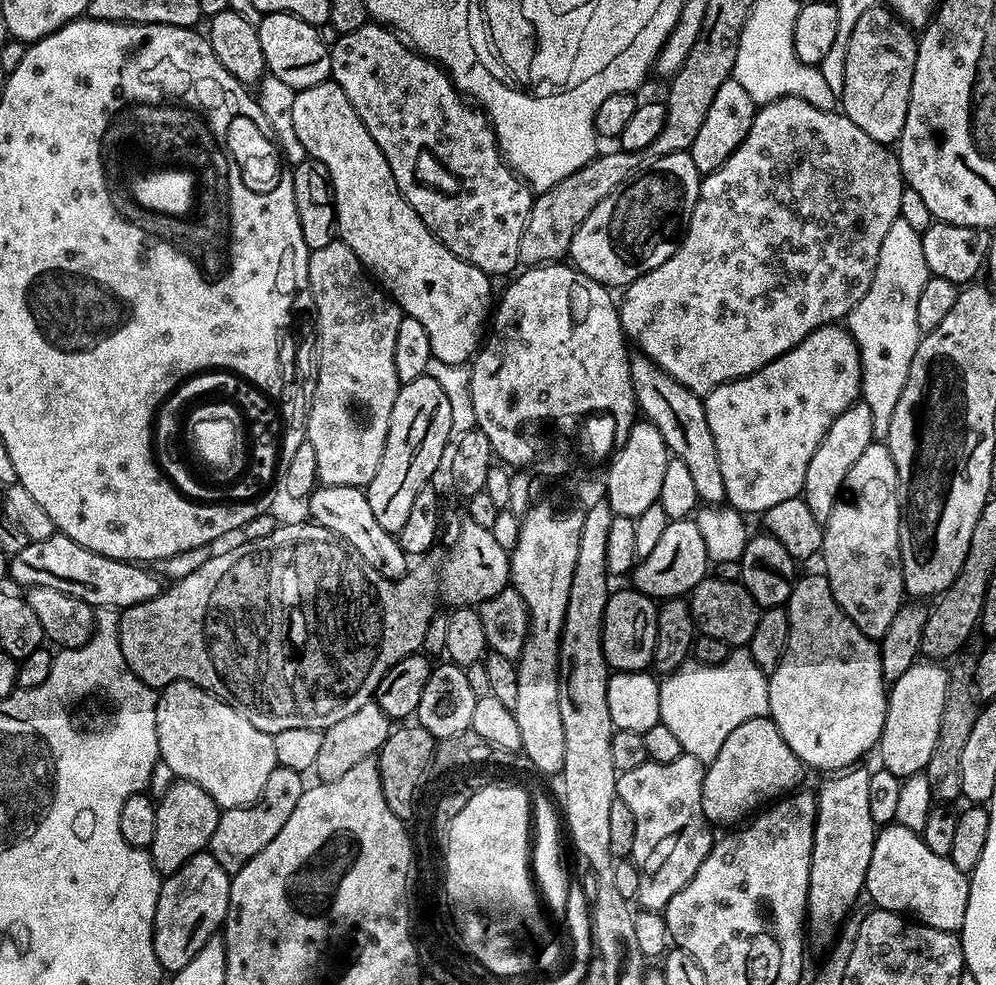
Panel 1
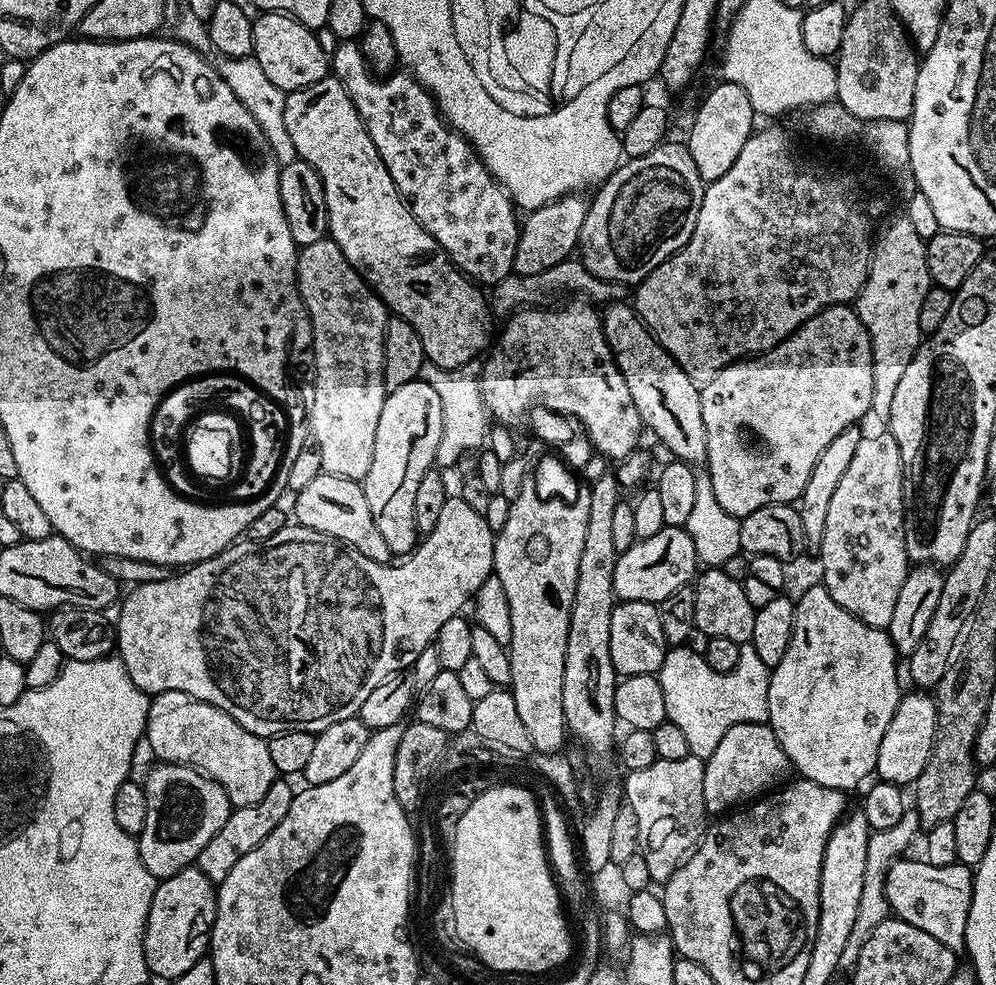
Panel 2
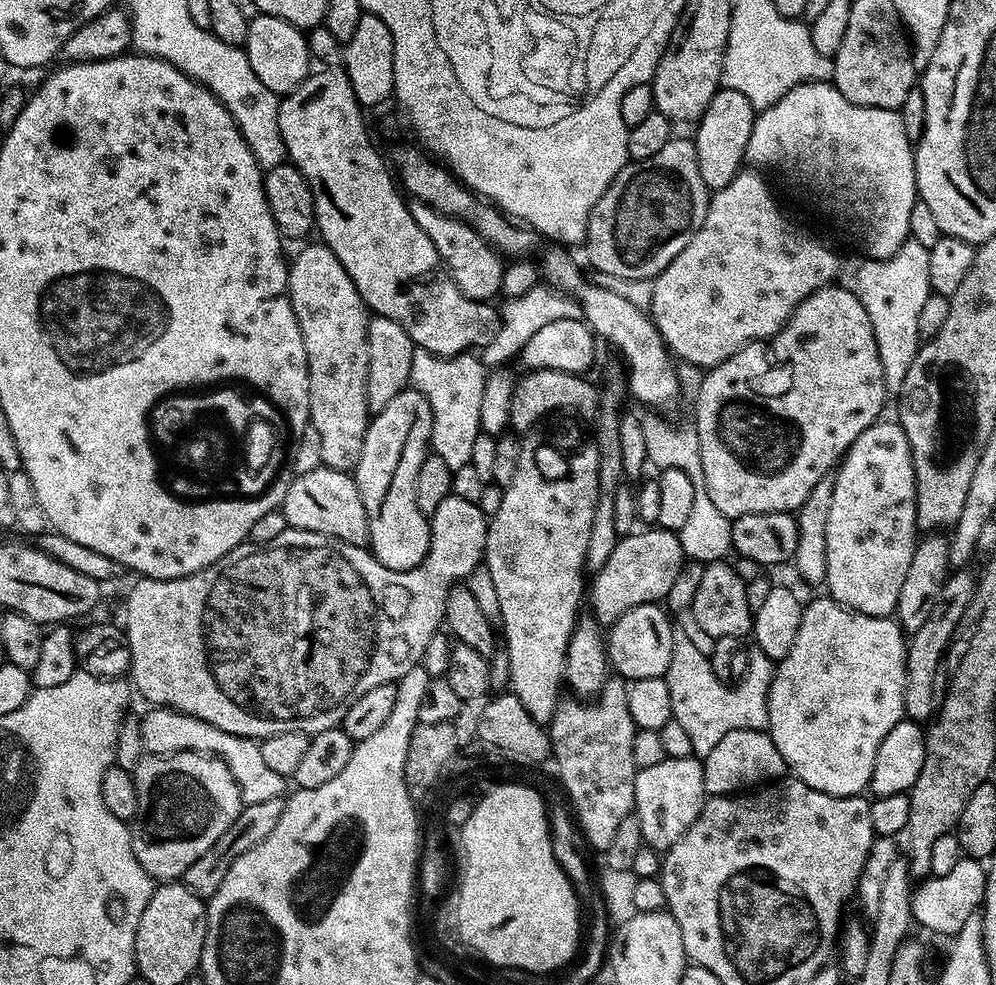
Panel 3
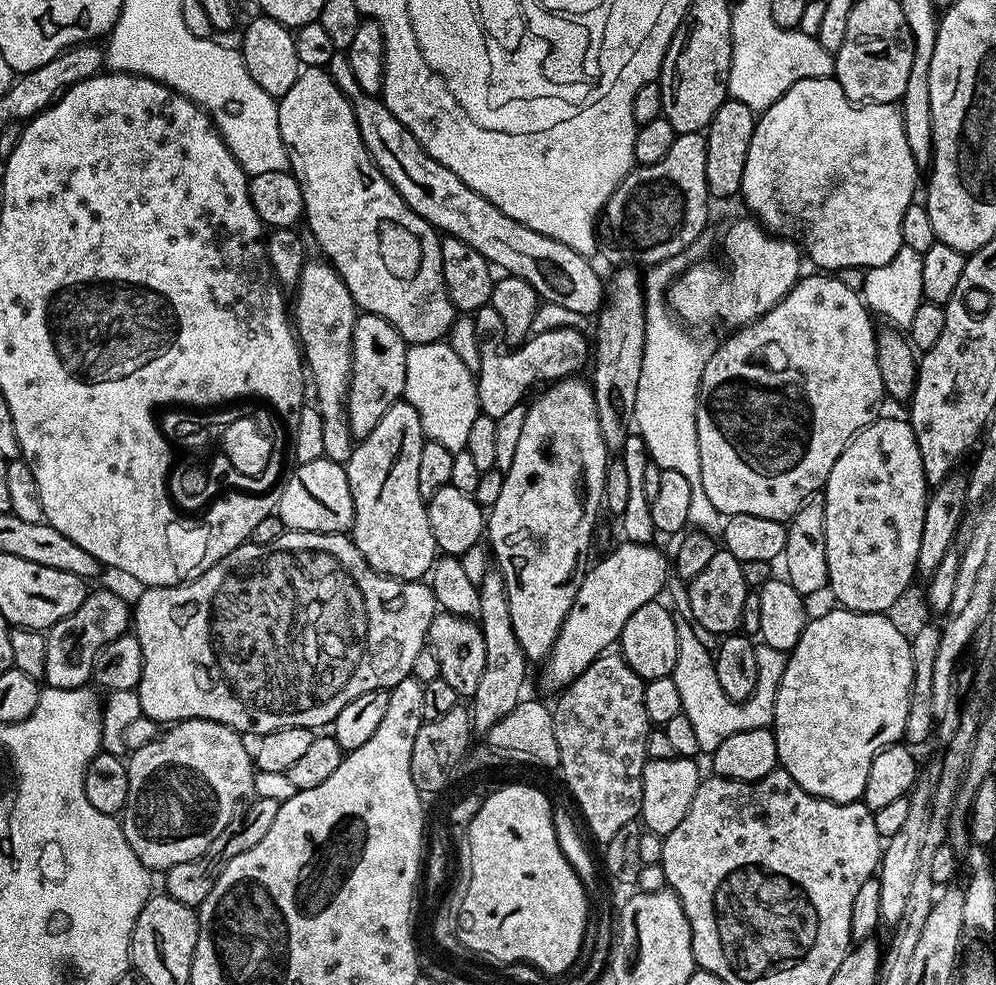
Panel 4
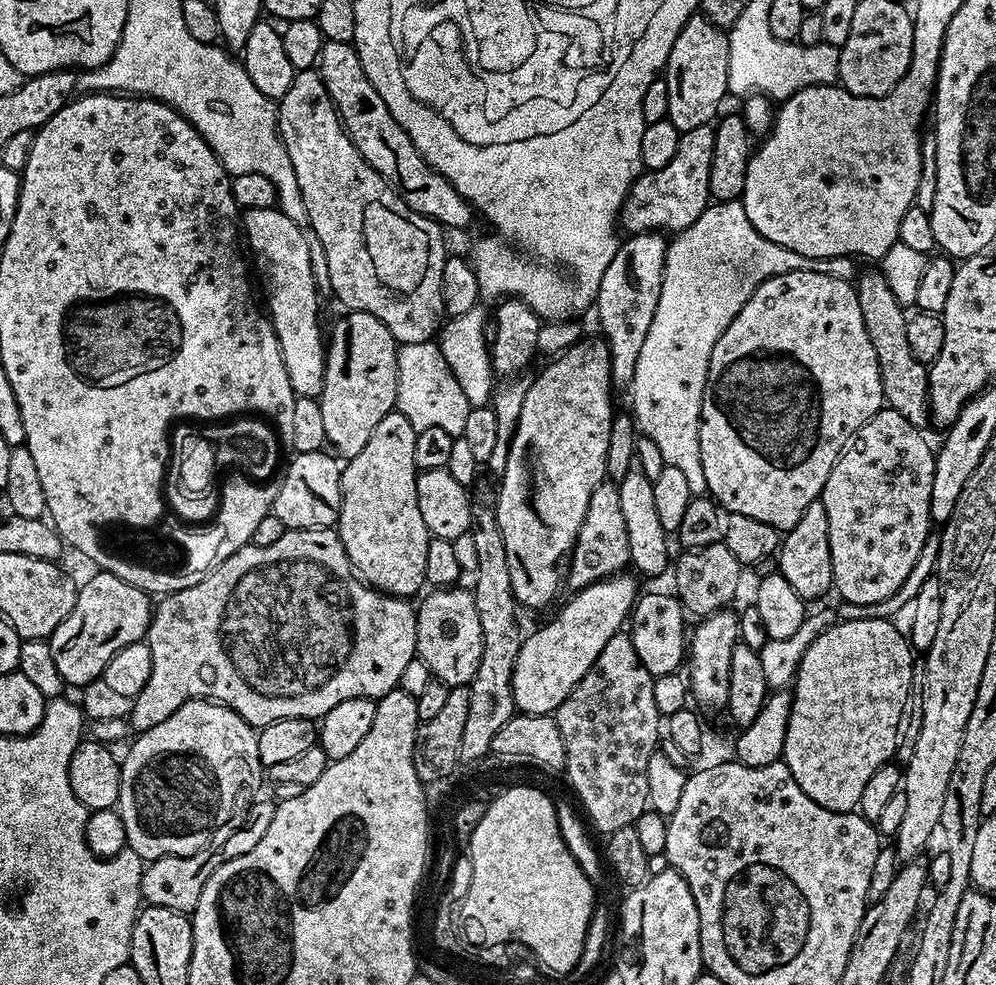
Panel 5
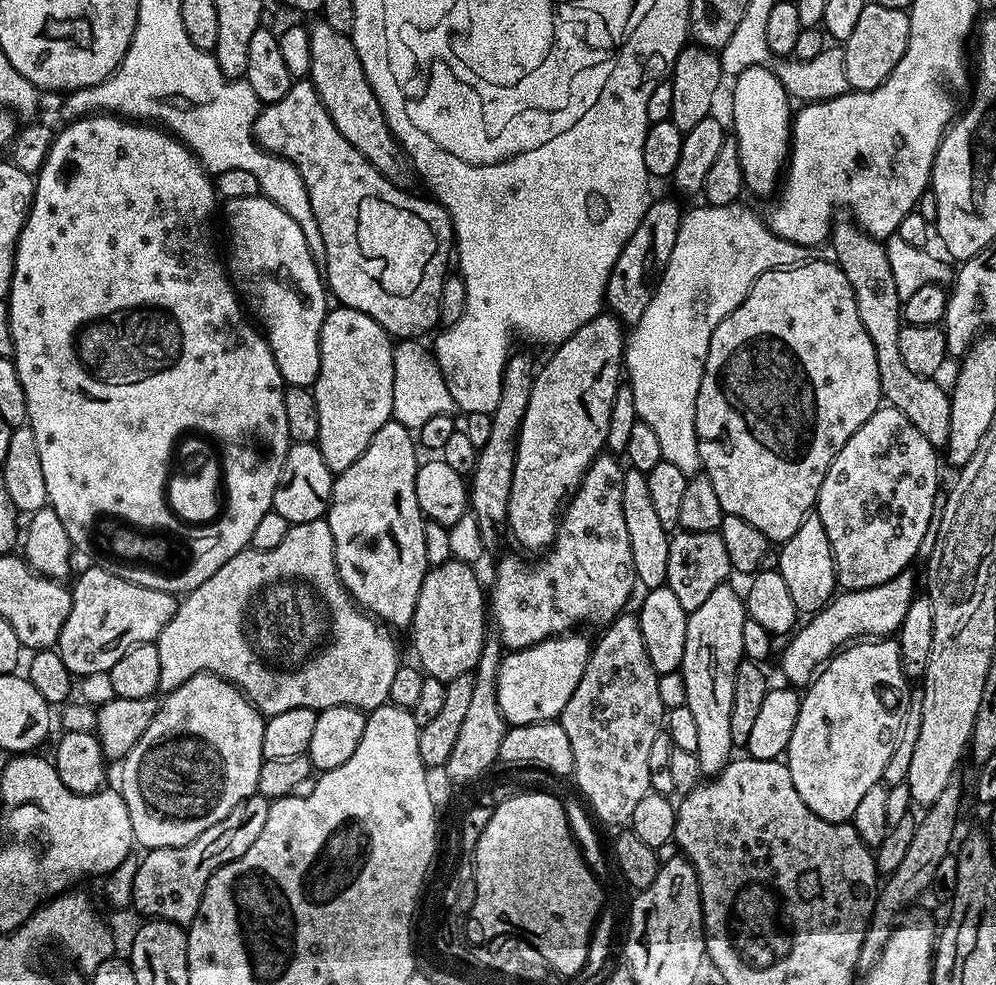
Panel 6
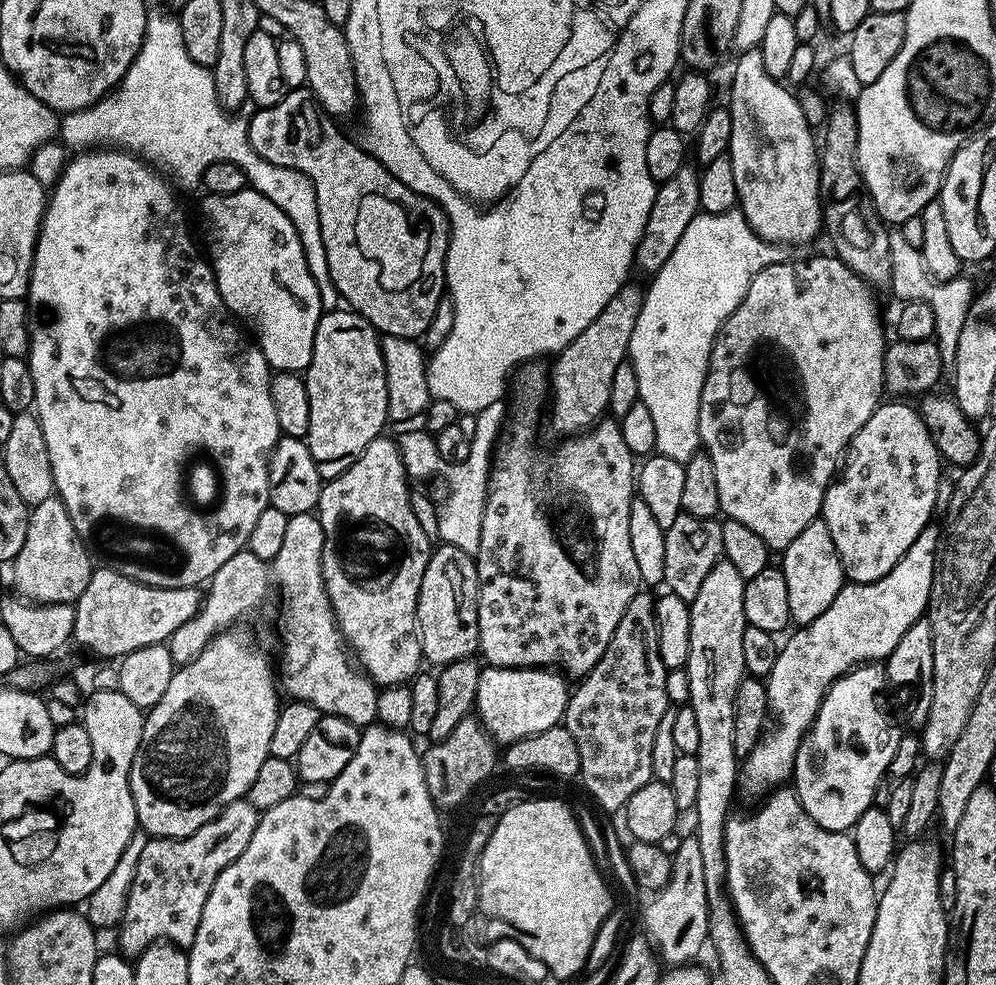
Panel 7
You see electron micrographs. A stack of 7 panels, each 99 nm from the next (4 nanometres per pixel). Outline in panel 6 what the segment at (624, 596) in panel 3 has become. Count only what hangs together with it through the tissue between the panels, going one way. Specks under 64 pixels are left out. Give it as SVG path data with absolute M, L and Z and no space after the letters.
M580 634L552 636L548 640L538 642L529 648L517 648L501 655L500 669L496 672L496 705L504 716L505 725L529 724L543 720L556 720L560 712L570 702L570 694L574 694L574 686L582 682L582 670L586 670L590 640Z

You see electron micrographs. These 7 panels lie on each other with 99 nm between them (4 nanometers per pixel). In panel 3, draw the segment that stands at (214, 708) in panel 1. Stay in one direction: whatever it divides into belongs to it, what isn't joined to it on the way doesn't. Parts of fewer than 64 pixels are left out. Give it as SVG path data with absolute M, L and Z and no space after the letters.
M152 706L147 710L149 712L140 720L140 744L145 748L145 753L169 756L171 752L202 752L205 756L216 756L226 762L226 766L234 774L245 804L266 802L266 798L281 798L285 795L285 777L274 774L274 770L266 766L260 745L255 739L226 734L226 730L218 730L218 726L202 722L202 718L194 718L173 708Z

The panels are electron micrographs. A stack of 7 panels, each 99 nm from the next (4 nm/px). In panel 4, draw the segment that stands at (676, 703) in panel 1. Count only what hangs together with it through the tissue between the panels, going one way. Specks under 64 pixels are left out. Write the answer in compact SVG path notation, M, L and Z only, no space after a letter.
M672 612L674 630L678 634L678 662L674 662L671 678L674 686L678 686L678 694L682 698L682 714L690 718L690 723L694 726L694 735L698 737L701 753L710 754L718 746L722 746L722 742L726 742L730 734L742 734L742 730L758 730L771 725L774 702L778 698L778 686L782 682L788 657L773 648L761 651L758 658L758 686L754 686L754 694L750 694L750 698L746 698L741 704L734 702L726 698L722 686L718 686L713 653L710 648L708 652L707 646L700 641L701 633L695 623L681 612Z

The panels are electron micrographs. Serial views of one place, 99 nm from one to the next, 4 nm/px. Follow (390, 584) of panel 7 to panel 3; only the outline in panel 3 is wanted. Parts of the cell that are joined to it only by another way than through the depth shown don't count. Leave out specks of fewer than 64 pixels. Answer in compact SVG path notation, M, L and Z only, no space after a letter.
M409 386L394 394L382 411L369 419L368 433L362 442L362 454L354 469L354 479L368 523L367 547L382 566L395 572L416 568L426 558L430 546L429 517L418 510L414 482L418 466L430 452L432 411L423 394Z

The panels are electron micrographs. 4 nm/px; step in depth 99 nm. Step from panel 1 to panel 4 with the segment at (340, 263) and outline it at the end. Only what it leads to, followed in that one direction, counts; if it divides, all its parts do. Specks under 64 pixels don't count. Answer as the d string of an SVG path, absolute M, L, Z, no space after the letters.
M309 259L300 271L295 285L296 316L294 312L294 331L307 371L310 384L316 387L314 406L322 414L322 450L324 459L336 464L347 465L352 456L354 437L348 425L348 387L352 377L352 335L358 309L346 282L323 259Z

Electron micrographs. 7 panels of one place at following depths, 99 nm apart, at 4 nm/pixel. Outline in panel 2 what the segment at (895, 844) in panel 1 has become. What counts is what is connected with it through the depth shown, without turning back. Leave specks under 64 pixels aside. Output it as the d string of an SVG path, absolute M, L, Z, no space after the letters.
M923 858L908 859L895 860L886 874L884 896L889 909L899 919L910 922L910 926L918 926L918 930L926 930L926 934L938 938L942 946L963 949L966 922L970 918L973 869L959 862L950 866L930 866Z

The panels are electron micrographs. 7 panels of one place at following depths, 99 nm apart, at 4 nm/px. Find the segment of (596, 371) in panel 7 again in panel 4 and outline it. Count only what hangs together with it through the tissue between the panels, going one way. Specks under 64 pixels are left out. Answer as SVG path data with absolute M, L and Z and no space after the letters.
M559 379L549 383L545 392L529 406L516 436L512 461L504 472L502 492L486 516L486 544L504 579L510 602L510 622L514 622L514 638L518 638L518 646L522 646L525 656L532 662L548 659L558 630L562 630L562 622L566 614L570 614L570 606L590 564L588 551L592 548L592 531L604 503L610 453L606 442L602 442L592 385L587 379L580 379Z

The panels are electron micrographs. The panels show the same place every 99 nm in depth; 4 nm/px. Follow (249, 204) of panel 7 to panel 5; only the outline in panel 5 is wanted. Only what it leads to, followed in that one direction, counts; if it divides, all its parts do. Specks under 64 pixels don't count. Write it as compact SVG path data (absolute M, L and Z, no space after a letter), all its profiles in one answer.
M279 207L266 210L249 208L242 216L242 236L247 247L248 244L252 247L256 264L264 275L264 288L268 291L266 315L276 331L292 391L297 396L318 398L324 389L326 340L323 335L320 337L321 293L314 282L314 270L310 270L310 250L306 250L302 228Z

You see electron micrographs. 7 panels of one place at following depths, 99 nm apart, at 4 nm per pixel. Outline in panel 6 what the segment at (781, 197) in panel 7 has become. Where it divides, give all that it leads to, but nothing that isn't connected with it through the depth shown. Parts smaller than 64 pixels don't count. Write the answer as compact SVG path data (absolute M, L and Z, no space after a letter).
M755 64L754 66L750 66L746 70L742 70L734 77L734 83L736 84L732 88L732 124L730 120L730 128L732 128L736 133L734 133L734 139L736 141L736 145L738 146L738 158L742 162L742 178L744 179L744 186L745 189L750 193L753 192L756 196L768 196L777 191L778 188L778 181L781 179L782 176L782 169L785 167L786 161L790 155L790 141L792 138L792 121L794 119L794 108L793 105L790 103L790 97L788 91L782 86L782 82L780 79L777 78L775 71L771 67L762 65L762 64Z

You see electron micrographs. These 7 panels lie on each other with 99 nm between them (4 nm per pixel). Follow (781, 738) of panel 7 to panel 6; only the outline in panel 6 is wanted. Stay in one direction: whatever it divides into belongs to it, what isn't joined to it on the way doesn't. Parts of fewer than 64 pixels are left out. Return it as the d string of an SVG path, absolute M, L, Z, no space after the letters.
M908 570L882 586L857 592L841 591L829 600L826 607L809 615L805 619L808 621L805 624L803 621L791 633L792 641L785 646L784 653L780 656L780 668L788 679L785 681L792 686L807 686L812 683L821 665L831 660L845 646L861 638L888 638L899 633L906 618L906 610L910 610L910 602L916 599L917 595L918 589L912 581L911 571Z

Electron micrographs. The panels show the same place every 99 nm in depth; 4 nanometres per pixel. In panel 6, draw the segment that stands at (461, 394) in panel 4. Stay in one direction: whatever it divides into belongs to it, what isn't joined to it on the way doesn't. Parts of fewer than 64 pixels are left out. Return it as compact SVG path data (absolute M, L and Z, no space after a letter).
M404 338L393 347L394 354L394 406L392 415L410 430L418 430L422 422L430 422L430 418L447 416L457 411L454 398L450 398L450 390L446 390L446 380L438 366L435 355L420 345L416 338Z

